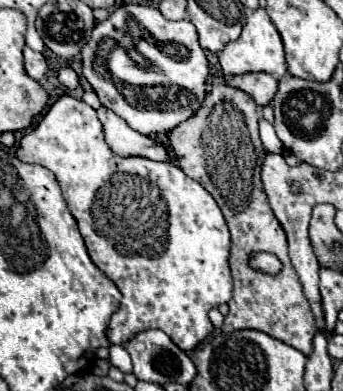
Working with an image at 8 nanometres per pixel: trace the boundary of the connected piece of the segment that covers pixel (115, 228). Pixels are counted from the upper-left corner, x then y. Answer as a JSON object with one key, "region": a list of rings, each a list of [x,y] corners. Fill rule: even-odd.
{"region":[[[62,95],[48,109],[38,127],[24,135],[16,157],[24,163],[42,165],[56,175],[90,259],[122,293],[120,309],[112,315],[108,325],[108,339],[114,345],[126,345],[140,331],[162,329],[182,351],[194,351],[194,347],[214,331],[208,311],[228,303],[232,297],[232,275],[228,267],[230,233],[222,211],[200,183],[190,179],[174,163],[118,157],[102,137],[102,123],[96,111],[70,95]]]}

